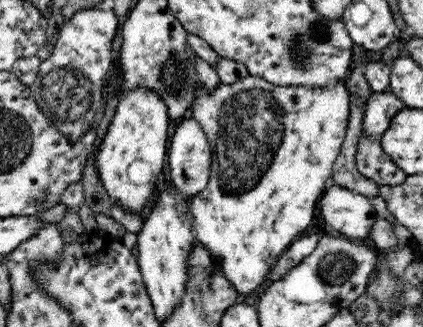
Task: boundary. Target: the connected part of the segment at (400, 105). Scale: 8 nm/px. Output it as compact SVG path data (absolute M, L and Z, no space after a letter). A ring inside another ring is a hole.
M389 90L374 92L365 106L362 132L379 138L388 129L391 119L405 108L403 101Z

